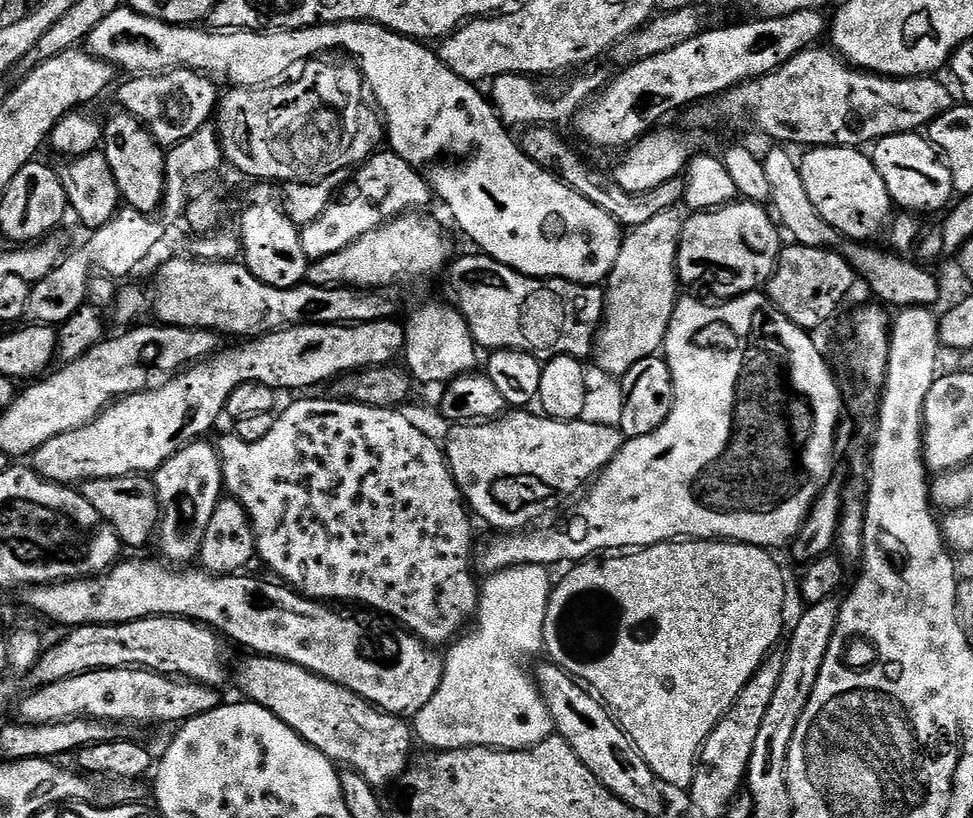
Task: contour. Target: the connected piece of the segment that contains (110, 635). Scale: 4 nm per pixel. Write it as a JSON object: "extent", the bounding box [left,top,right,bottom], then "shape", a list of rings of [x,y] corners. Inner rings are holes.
{"extent":[30,616,230,689],"shape":[[[150,616],[147,620],[135,620],[125,624],[83,624],[81,628],[65,631],[65,636],[56,645],[45,647],[40,654],[40,661],[32,667],[30,679],[33,689],[44,688],[47,684],[60,682],[70,676],[83,672],[93,672],[103,668],[148,668],[151,672],[161,672],[163,676],[180,677],[220,686],[224,679],[229,679],[230,668],[224,661],[224,648],[220,645],[221,637],[207,624],[197,624],[184,616]]]}

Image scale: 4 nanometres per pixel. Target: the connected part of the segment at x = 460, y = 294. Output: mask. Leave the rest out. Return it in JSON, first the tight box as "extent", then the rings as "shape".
{"extent":[446,254,604,358],"shape":[[[483,254],[476,256],[460,256],[451,261],[446,268],[446,277],[448,276],[448,292],[451,303],[457,310],[464,315],[468,321],[468,329],[472,332],[472,339],[476,341],[481,349],[503,350],[512,348],[515,352],[531,352],[537,358],[551,358],[553,356],[574,356],[577,358],[591,357],[594,352],[596,342],[596,332],[600,329],[600,321],[604,318],[604,288],[594,284],[575,284],[573,280],[558,280],[555,278],[541,278],[539,276],[523,276],[520,272],[514,271],[510,266],[498,262],[494,258]]]}

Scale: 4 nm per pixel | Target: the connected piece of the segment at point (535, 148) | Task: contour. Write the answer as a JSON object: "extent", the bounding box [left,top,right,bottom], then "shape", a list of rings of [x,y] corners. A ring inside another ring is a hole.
{"extent":[519,126,686,230],"shape":[[[532,126],[523,137],[519,137],[520,149],[530,157],[538,166],[553,172],[560,181],[582,194],[582,198],[590,198],[594,206],[606,210],[614,222],[620,224],[621,229],[631,230],[652,221],[656,215],[679,209],[684,202],[686,194],[686,179],[683,175],[670,178],[670,182],[662,182],[653,188],[645,188],[642,192],[627,192],[618,186],[618,182],[611,175],[591,168],[582,157],[564,141],[563,131],[552,126]]]}

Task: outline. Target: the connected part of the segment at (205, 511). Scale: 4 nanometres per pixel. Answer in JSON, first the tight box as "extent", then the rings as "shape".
{"extent":[154,438,225,566],"shape":[[[197,438],[186,447],[179,448],[154,474],[156,497],[160,503],[154,540],[160,543],[159,555],[176,566],[191,565],[199,557],[206,526],[225,491],[220,455],[208,442]]]}

